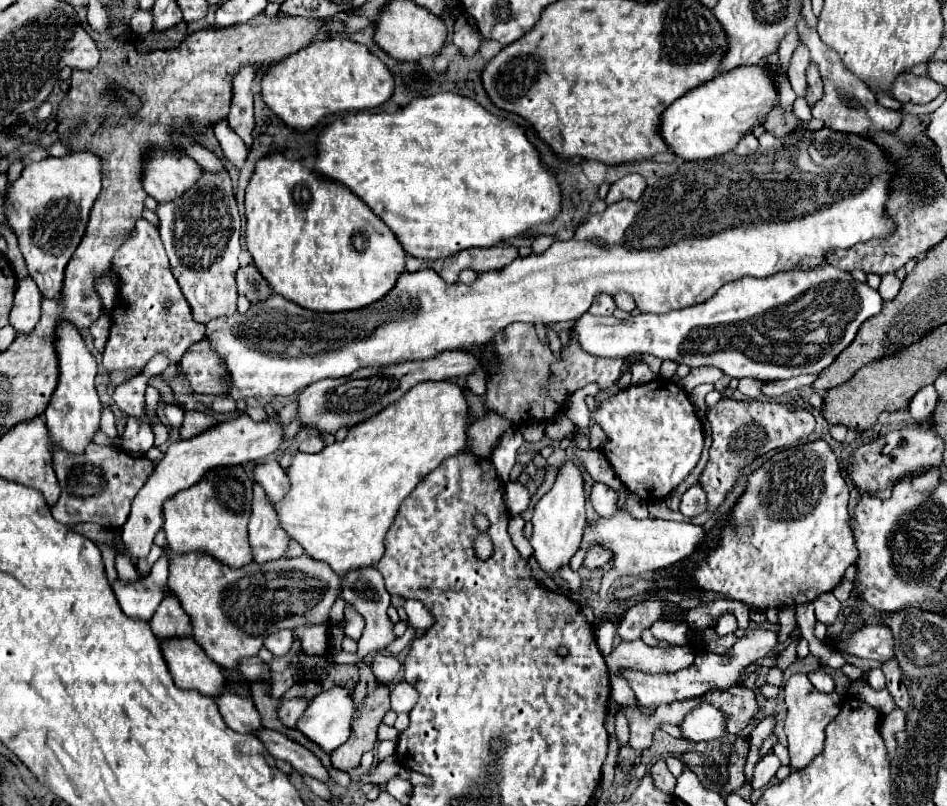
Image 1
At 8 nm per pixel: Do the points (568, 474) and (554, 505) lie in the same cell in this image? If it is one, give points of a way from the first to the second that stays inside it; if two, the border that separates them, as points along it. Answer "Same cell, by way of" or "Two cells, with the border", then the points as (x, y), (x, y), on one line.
Same cell, by way of (562, 490)

